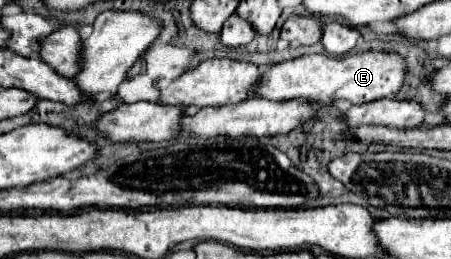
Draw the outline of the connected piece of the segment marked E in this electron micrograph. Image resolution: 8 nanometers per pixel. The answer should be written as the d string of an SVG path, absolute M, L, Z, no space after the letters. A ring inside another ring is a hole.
M363 52L355 56L327 56L309 54L295 60L287 60L267 68L257 94L269 100L291 100L307 98L315 104L333 104L335 100L349 100L351 104L365 104L379 98L395 96L407 76L407 62L395 52Z

